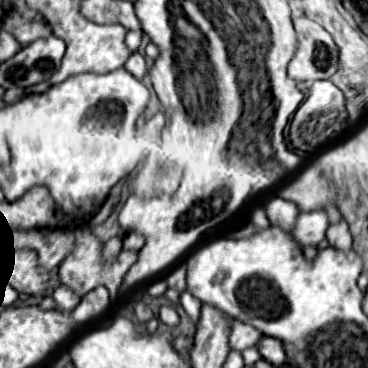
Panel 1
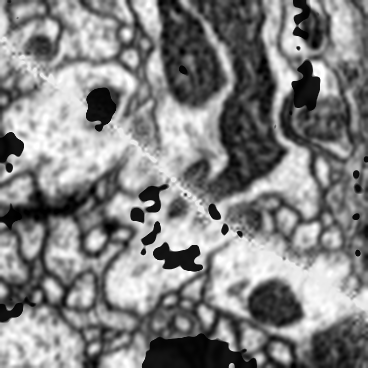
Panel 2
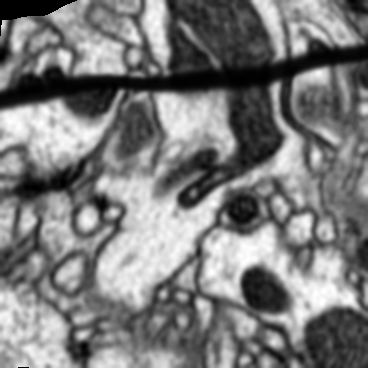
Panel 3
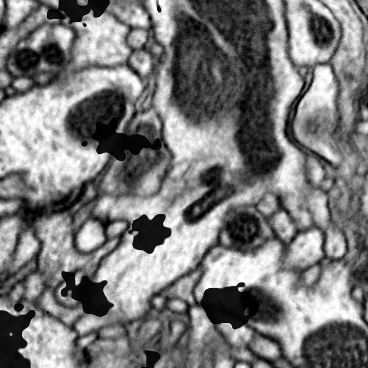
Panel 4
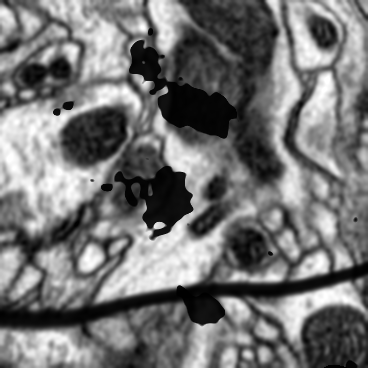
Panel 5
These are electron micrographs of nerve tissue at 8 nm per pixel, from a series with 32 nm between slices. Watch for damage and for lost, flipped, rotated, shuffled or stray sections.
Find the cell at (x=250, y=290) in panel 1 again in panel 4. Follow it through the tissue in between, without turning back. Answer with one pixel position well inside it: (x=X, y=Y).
(x=322, y=331)

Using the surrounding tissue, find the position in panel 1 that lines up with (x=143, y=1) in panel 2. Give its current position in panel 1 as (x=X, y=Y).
(x=150, y=7)

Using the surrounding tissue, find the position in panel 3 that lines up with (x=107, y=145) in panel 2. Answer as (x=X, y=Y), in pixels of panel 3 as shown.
(x=91, y=125)

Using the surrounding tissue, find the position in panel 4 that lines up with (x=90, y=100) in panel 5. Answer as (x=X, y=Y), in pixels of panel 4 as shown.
(x=88, y=85)

